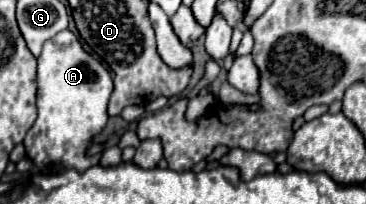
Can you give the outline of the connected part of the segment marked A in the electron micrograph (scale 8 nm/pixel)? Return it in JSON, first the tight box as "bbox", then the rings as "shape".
{"bbox":[23,30,111,170],"shape":[[[63,30],[49,38],[37,58],[37,120],[23,140],[27,158],[39,170],[51,168],[51,164],[63,164],[63,168],[75,170],[95,166],[95,162],[87,158],[87,148],[109,120],[107,102],[111,92],[111,72],[81,46],[71,30]]]}

